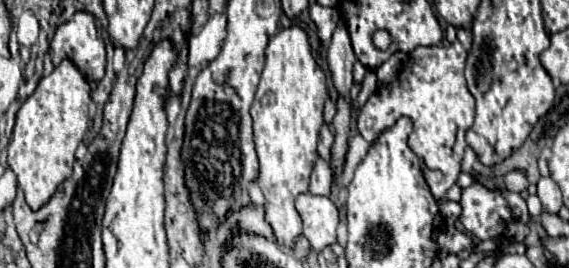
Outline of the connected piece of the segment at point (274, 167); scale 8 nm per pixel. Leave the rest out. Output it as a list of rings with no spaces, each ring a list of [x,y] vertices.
[[[289,27],[279,31],[267,45],[265,51],[265,69],[261,73],[261,83],[255,93],[255,101],[251,105],[251,117],[253,117],[253,141],[255,141],[255,151],[259,157],[259,175],[257,175],[257,185],[263,191],[267,203],[265,203],[265,221],[271,225],[277,245],[295,249],[295,239],[301,237],[303,227],[301,227],[301,217],[295,211],[295,199],[301,193],[307,193],[309,187],[309,177],[315,165],[317,155],[317,139],[319,131],[323,127],[323,107],[327,99],[327,87],[325,87],[325,75],[317,67],[313,55],[311,55],[311,45],[307,39],[307,33],[299,27]]]

